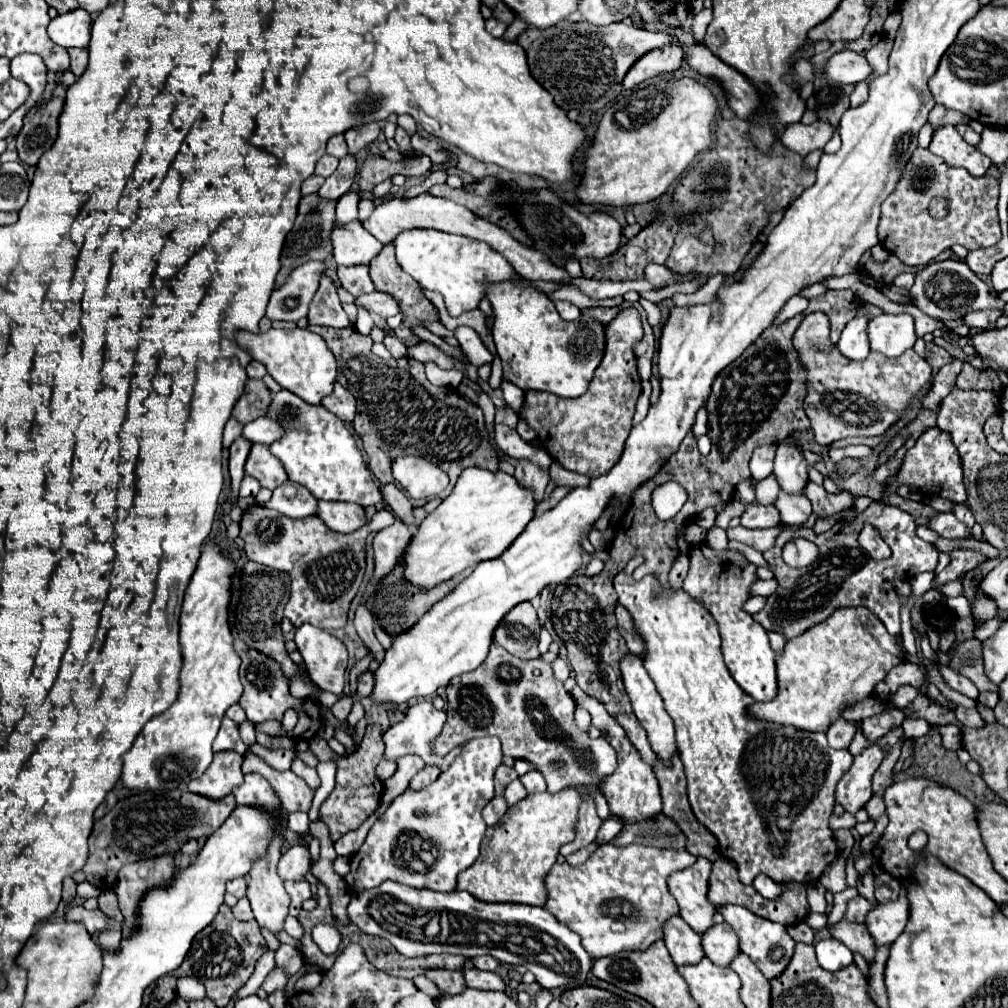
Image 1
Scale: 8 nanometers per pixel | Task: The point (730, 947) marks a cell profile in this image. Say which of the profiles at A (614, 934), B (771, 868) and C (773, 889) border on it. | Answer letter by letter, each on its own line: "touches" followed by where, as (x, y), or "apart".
A: apart
B: apart
C: apart

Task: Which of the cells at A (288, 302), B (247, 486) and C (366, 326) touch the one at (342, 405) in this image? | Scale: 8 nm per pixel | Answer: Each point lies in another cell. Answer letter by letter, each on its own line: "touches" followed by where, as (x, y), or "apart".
A: apart
B: apart
C: apart

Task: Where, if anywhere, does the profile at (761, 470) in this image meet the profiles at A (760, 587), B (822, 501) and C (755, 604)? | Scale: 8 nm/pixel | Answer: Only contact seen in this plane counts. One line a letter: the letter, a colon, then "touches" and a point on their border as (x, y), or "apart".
A: apart
B: apart
C: apart

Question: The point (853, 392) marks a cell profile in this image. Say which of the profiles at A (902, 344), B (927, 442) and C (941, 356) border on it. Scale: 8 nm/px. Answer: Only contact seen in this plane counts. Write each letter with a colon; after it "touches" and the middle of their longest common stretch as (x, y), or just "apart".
A: touches (891, 357)
B: apart
C: touches (928, 363)

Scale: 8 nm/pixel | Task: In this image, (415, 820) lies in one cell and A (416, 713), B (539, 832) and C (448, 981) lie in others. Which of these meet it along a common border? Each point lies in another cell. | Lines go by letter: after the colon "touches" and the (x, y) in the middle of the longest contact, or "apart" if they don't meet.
A: touches (454, 759)
B: touches (474, 861)
C: apart

